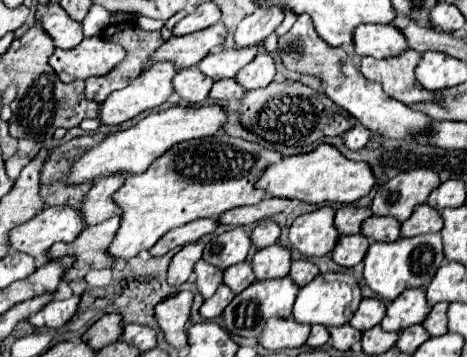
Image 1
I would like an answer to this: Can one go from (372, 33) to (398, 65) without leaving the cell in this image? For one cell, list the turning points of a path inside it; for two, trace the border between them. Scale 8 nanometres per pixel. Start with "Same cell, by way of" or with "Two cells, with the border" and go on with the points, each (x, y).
Two cells, with the border (358, 58), (366, 56), (377, 59), (391, 58), (392, 56), (399, 56), (402, 52), (404, 52), (404, 50), (409, 49)

